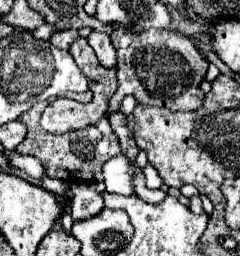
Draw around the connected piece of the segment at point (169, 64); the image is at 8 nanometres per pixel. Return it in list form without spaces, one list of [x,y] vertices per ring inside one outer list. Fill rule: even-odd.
[[[112,24],[112,46],[118,52],[118,90],[110,100],[112,110],[120,110],[120,100],[132,94],[138,104],[168,108],[168,110],[192,110],[198,108],[198,86],[208,72],[206,58],[196,50],[190,38],[170,30],[144,30],[132,32]]]

